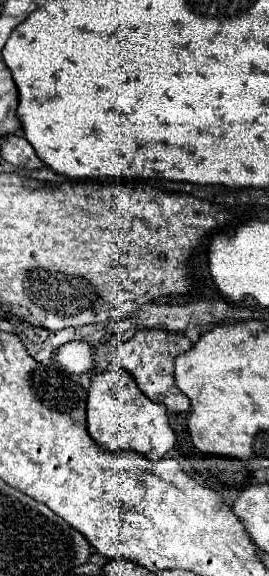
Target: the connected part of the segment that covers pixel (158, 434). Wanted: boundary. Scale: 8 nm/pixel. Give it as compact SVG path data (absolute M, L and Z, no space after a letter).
M122 366L92 376L86 416L90 436L110 450L134 450L148 460L160 460L176 444L176 434L168 424L166 408L144 396L136 386L136 380Z

